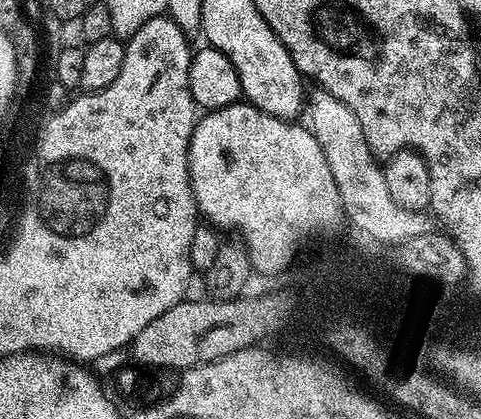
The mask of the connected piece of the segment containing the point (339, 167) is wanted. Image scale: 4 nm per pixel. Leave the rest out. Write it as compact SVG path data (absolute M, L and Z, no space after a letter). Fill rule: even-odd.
M314 89L311 95L309 92L305 115L310 132L316 137L320 149L324 149L324 161L328 161L328 169L332 169L332 181L336 181L338 201L344 215L353 215L361 227L382 239L402 239L423 228L422 212L404 209L388 191L383 164L368 145L364 129L360 129L360 121L356 121L356 113L352 113L344 101L332 97L332 93Z

